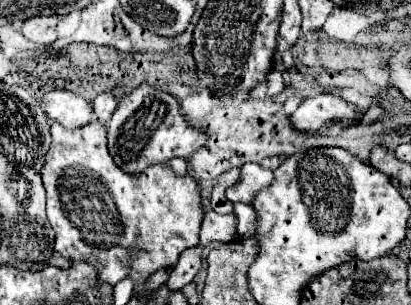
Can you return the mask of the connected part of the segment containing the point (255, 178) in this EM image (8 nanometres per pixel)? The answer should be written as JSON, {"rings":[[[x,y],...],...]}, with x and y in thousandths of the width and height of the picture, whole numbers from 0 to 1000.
{"rings":[[[601,534],[586,548],[586,600],[577,613],[562,607],[552,620],[552,652],[567,666],[586,659],[606,672],[620,652],[620,639],[635,620],[650,620],[659,600],[664,600],[664,561],[640,554],[620,534]]]}

